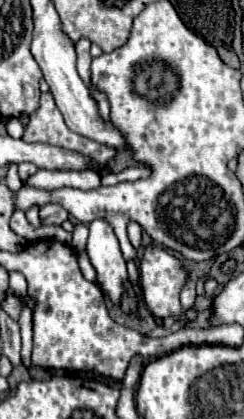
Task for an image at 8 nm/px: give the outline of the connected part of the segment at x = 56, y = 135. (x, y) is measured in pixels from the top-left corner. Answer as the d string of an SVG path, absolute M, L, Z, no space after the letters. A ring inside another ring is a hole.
M44 93L40 97L40 107L30 115L30 123L22 139L28 143L50 143L56 147L78 151L92 157L100 165L110 163L116 155L112 153L112 149L104 149L104 145L96 145L96 141L88 141L86 137L72 133L64 123L64 117L58 111L52 93Z

